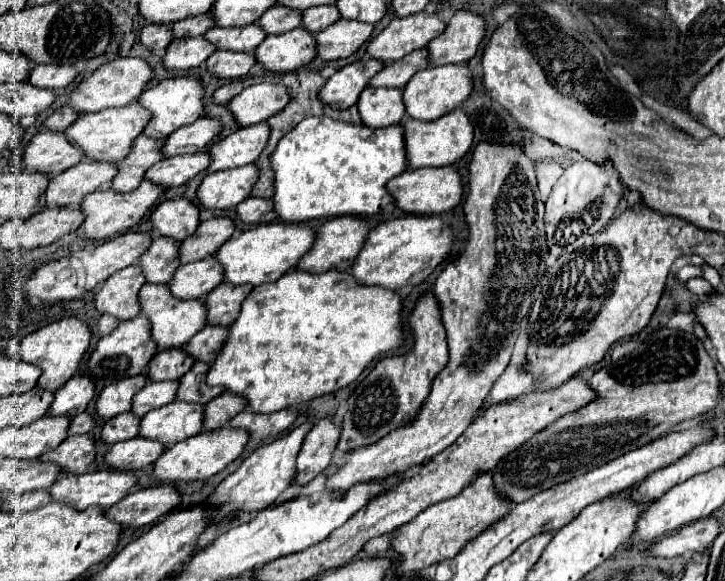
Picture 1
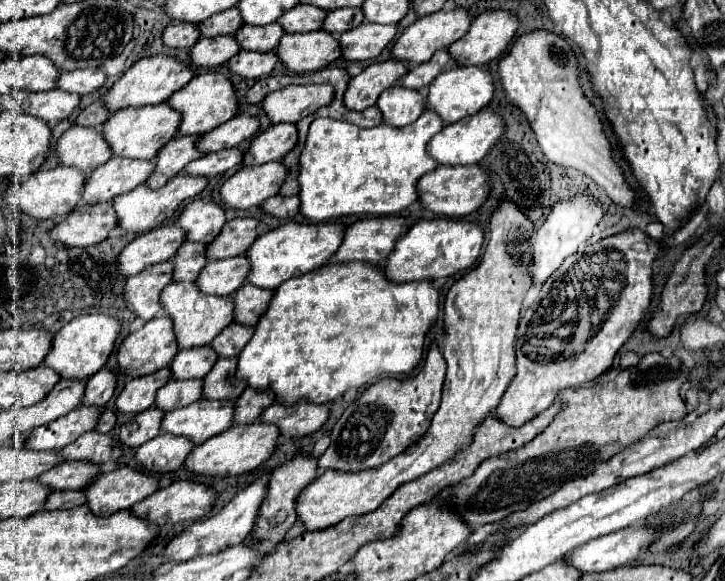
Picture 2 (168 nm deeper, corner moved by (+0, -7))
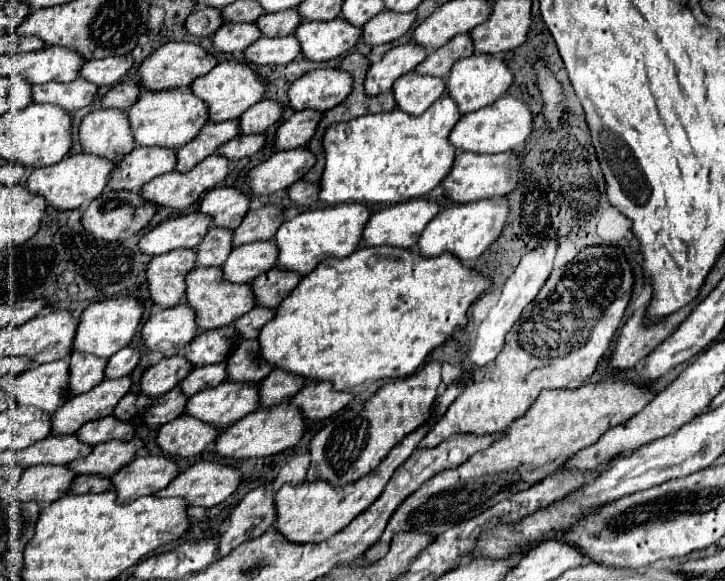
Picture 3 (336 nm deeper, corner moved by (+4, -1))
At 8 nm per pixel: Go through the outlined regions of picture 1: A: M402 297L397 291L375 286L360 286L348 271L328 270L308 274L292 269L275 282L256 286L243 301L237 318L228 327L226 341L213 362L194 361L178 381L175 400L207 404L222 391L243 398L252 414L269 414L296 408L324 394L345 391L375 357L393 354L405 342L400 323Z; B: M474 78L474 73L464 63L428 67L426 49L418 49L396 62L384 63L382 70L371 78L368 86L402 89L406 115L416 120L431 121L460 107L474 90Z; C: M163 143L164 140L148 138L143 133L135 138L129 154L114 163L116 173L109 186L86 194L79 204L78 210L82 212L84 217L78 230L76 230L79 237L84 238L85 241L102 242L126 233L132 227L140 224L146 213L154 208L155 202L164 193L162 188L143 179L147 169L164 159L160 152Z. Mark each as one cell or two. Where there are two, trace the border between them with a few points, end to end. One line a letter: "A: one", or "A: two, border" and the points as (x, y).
A: two, border (208, 363), (208, 368), (204, 374), (204, 381), (209, 386), (221, 386), (224, 390)
B: two, border (427, 67), (419, 70), (402, 89)
C: two, border (143, 179), (136, 187), (125, 193), (117, 192), (107, 187)

